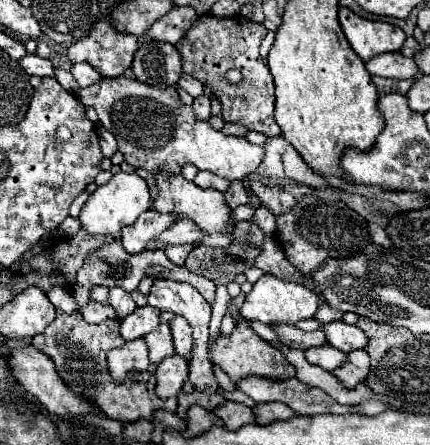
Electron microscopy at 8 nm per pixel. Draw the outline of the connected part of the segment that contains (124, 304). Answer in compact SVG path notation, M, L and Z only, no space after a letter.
M112 288L110 290L110 306L116 310L118 318L124 318L136 308L136 302L132 300L132 294L122 290L122 288Z

